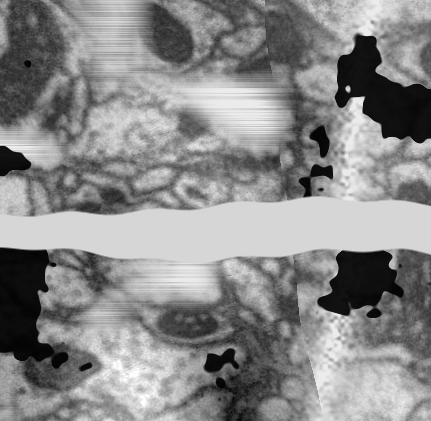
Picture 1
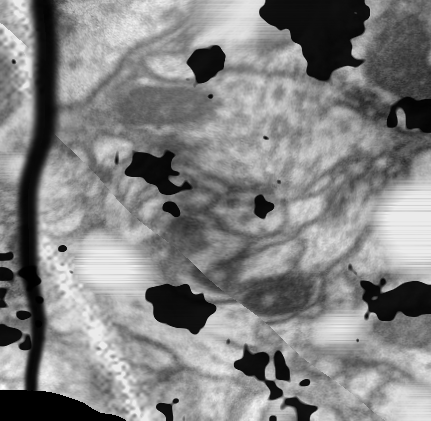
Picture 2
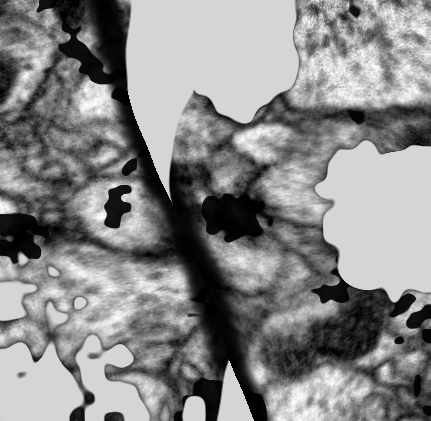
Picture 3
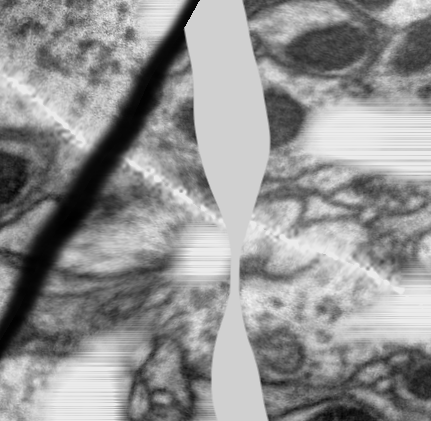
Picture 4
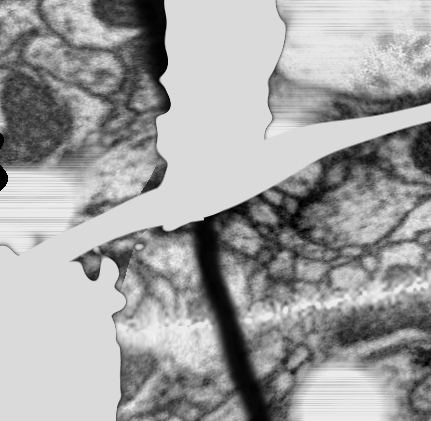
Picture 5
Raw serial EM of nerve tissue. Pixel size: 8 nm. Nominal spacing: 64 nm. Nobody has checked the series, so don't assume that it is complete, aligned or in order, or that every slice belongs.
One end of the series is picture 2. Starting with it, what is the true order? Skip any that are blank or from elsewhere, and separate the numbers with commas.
2, 5, 1, 3, 4

